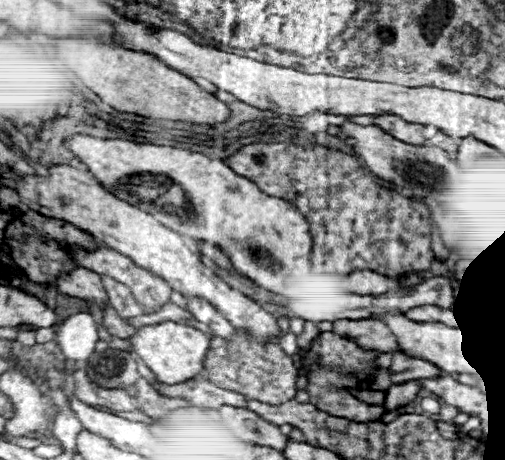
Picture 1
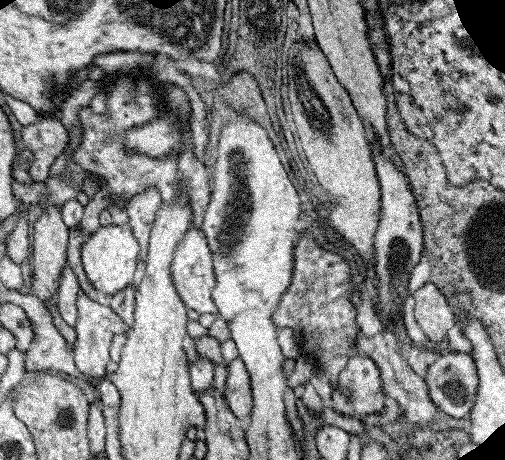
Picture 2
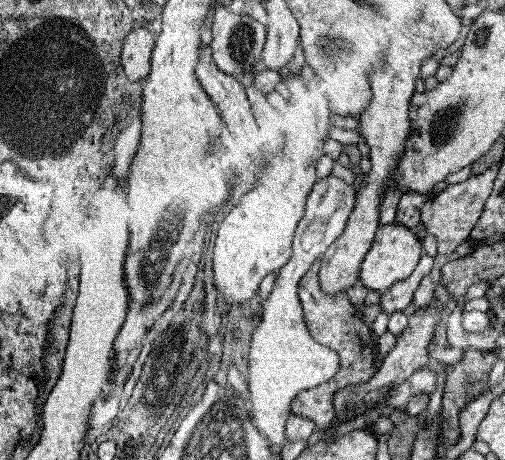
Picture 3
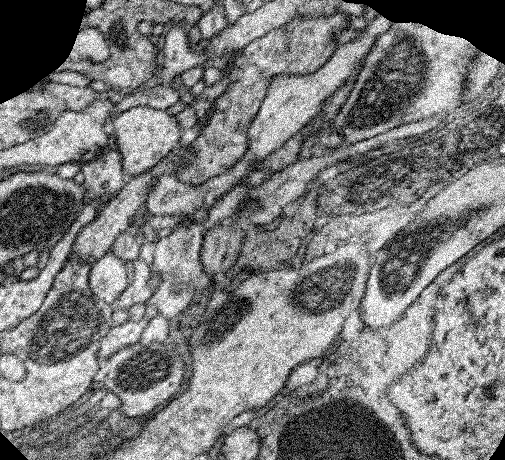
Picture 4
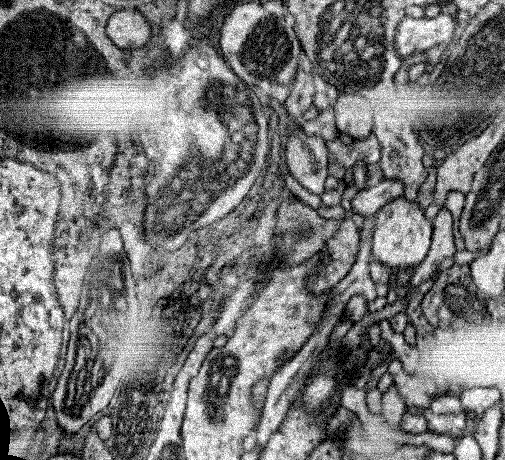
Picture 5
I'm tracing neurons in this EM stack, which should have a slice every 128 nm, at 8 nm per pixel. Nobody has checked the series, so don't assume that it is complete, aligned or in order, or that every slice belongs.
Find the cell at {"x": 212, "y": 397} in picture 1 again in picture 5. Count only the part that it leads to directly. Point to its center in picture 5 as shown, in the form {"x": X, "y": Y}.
{"x": 457, "y": 172}

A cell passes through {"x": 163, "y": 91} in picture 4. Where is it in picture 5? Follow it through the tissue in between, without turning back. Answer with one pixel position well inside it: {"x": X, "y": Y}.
{"x": 443, "y": 244}

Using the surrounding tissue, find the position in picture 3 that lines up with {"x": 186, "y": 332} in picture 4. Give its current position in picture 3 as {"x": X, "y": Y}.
{"x": 243, "y": 105}

